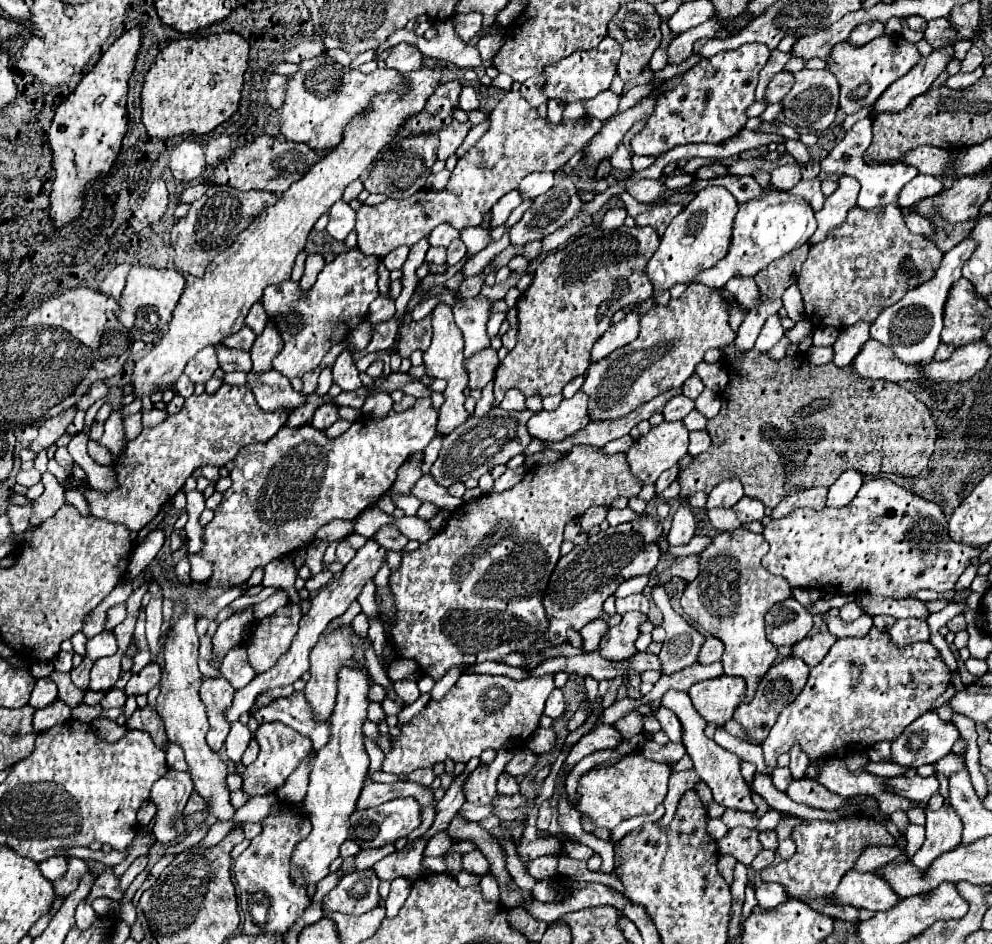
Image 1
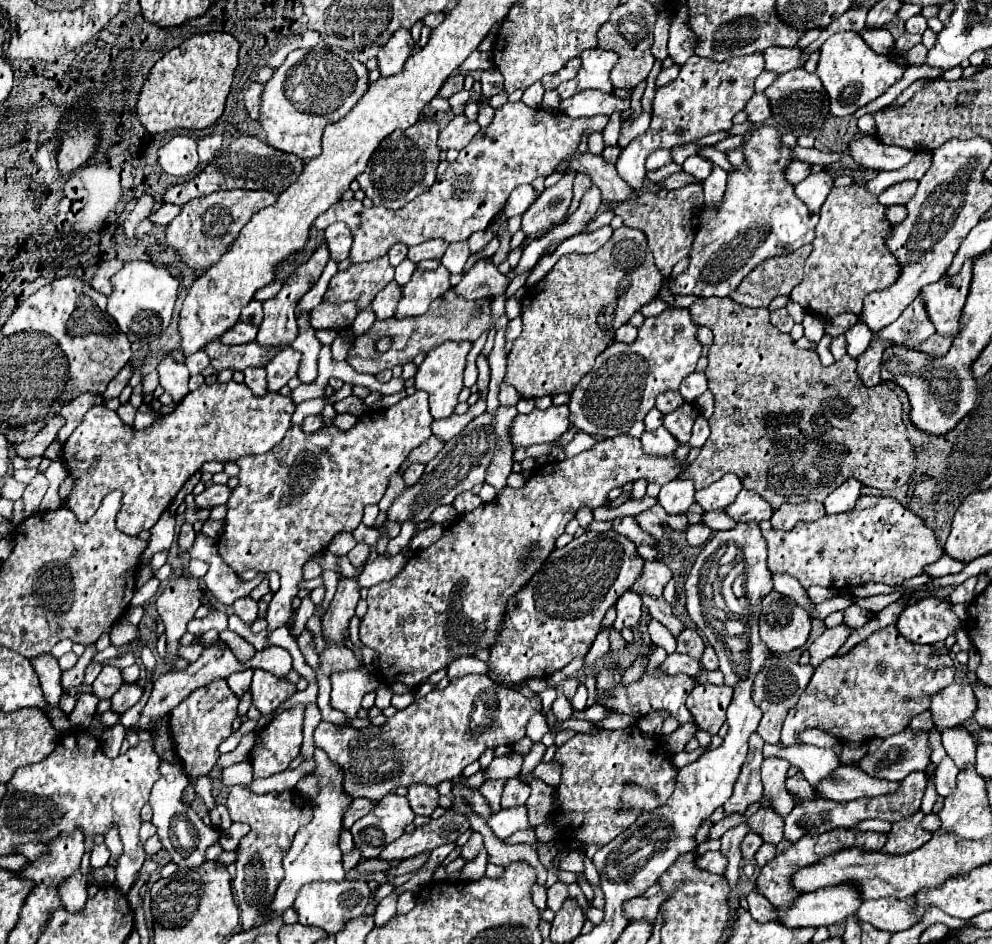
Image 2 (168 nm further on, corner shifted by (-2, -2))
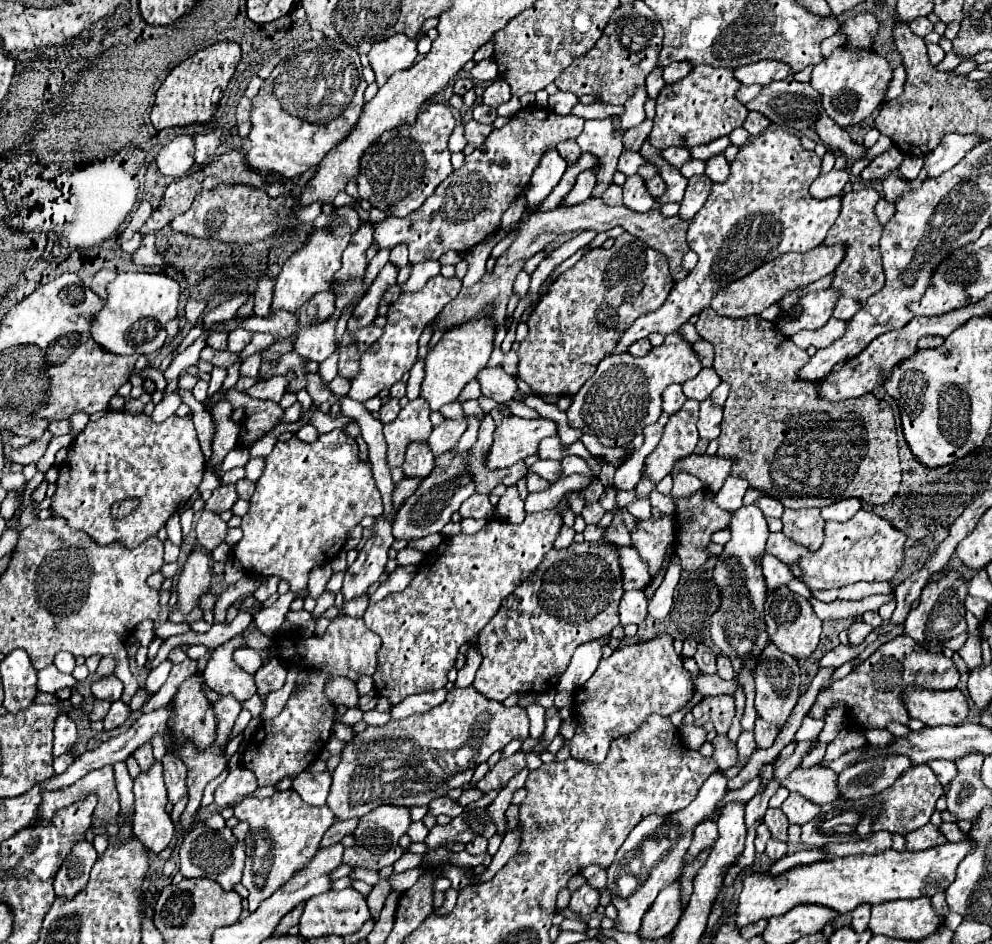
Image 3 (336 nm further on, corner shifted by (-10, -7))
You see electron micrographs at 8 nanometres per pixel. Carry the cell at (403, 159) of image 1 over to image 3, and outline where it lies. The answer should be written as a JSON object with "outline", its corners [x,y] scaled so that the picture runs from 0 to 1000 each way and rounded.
{"outline":[[[434,109],[422,118],[418,130],[408,130],[396,139],[384,141],[384,147],[380,147],[380,151],[368,160],[368,166],[364,166],[360,185],[362,209],[396,230],[410,230],[414,224],[422,221],[457,181],[455,160],[451,158],[451,147],[457,135],[459,124],[455,115],[445,109]]]}

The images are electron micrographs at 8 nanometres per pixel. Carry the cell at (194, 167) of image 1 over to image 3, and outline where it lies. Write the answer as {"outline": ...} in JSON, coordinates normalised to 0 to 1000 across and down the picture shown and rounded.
{"outline":[[[180,143],[160,160],[156,171],[158,171],[158,177],[164,185],[186,188],[197,173],[195,162],[197,162],[195,147],[186,145],[186,143]]]}

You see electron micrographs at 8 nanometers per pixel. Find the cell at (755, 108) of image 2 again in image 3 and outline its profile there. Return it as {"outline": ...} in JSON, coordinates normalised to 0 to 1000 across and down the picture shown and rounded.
{"outline":[[[755,120],[749,135],[755,139],[755,143],[765,143],[775,135],[775,126],[771,126],[767,120]]]}

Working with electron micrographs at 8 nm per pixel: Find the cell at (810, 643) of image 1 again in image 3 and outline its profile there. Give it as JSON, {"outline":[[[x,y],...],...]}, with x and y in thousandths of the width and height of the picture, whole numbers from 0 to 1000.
{"outline":[[[862,658],[858,664],[856,664],[856,677],[858,677],[858,683],[868,683],[872,679],[872,675],[880,668],[880,664],[876,664],[874,660],[870,658]]]}

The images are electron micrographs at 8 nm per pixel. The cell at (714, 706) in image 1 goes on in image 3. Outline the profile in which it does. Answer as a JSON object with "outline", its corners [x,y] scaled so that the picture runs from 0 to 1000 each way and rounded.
{"outline":[[[737,736],[711,738],[703,749],[699,749],[699,757],[701,757],[701,762],[715,757],[721,774],[725,779],[731,779],[741,760],[741,740]]]}

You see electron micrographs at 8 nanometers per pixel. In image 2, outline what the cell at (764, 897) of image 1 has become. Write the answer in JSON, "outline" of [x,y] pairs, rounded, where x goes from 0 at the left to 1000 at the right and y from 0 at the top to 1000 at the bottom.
{"outline":[[[757,945],[753,947],[753,958],[755,958],[755,966],[763,977],[775,977],[777,972],[783,970],[781,960],[765,945]]]}

